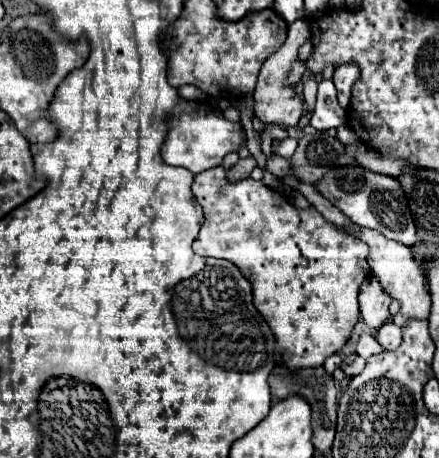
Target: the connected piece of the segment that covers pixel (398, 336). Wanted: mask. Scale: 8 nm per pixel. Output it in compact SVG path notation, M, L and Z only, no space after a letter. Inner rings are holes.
M385 323L377 333L375 333L375 339L383 345L383 349L385 351L393 351L393 349L397 349L399 345L401 345L401 341L403 341L403 331L401 331L401 327L397 327L395 323Z

